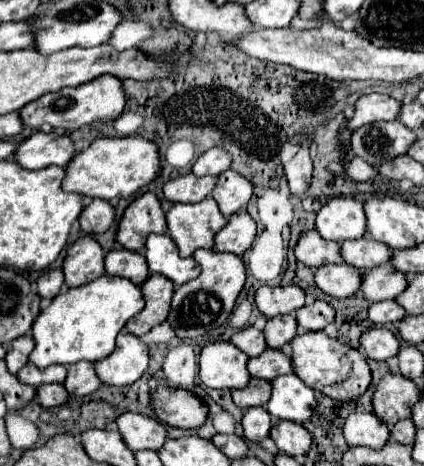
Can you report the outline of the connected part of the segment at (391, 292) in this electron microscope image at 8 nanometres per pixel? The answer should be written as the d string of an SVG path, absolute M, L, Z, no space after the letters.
M387 263L387 265L379 265L375 269L365 271L363 285L359 291L367 301L375 303L375 301L385 301L385 299L395 299L405 287L407 287L405 275L395 271Z

